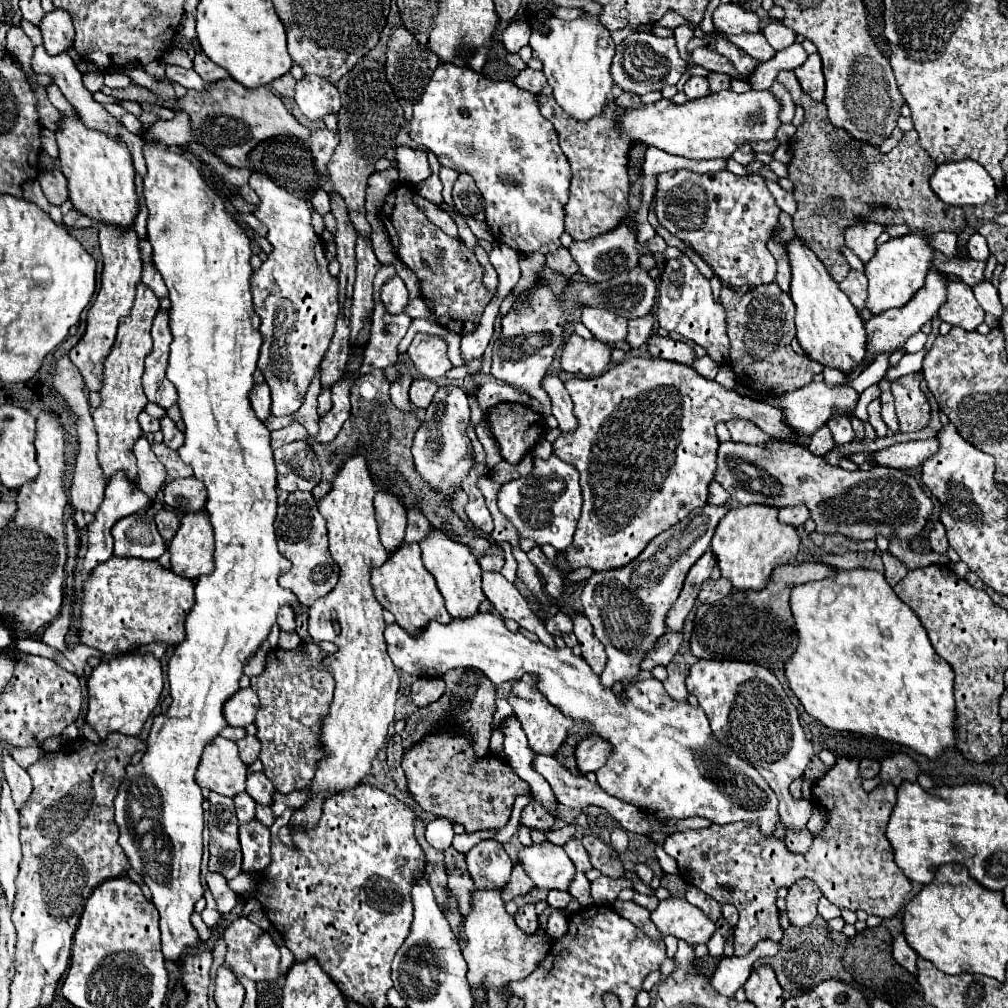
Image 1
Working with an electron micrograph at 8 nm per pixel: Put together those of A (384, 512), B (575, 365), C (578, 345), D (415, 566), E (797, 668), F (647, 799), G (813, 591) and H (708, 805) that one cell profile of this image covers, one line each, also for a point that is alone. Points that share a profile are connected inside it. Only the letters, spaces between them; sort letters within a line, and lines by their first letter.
A
B C
D
E G
F H

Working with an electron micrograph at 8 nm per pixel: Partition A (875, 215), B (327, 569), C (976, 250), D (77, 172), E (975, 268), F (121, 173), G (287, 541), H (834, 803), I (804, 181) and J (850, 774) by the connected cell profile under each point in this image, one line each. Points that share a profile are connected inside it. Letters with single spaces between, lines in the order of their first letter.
A I
B G
C
D F
E
H J

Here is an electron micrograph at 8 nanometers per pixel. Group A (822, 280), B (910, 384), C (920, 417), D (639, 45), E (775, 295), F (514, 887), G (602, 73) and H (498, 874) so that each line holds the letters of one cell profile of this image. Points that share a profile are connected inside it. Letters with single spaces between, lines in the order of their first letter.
A
B C
D
E
F
G
H

